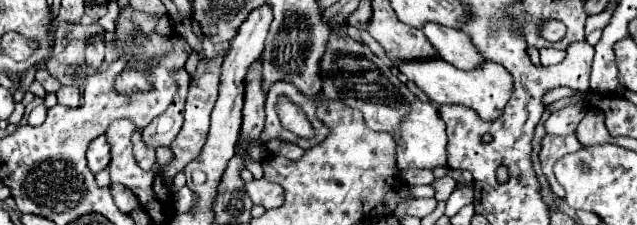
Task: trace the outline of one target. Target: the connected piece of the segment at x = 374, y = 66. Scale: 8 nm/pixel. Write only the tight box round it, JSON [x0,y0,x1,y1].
[262,33,448,169]

